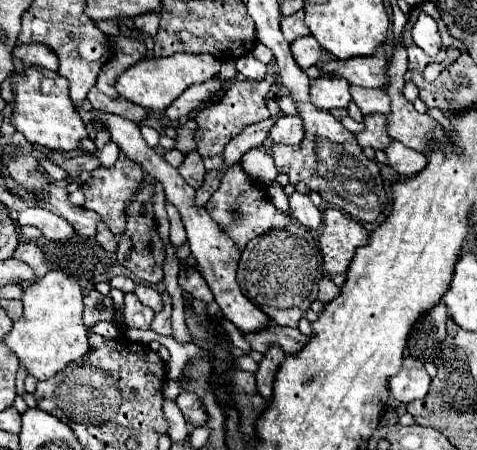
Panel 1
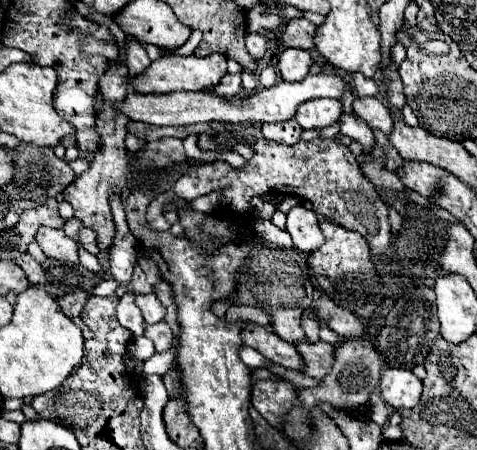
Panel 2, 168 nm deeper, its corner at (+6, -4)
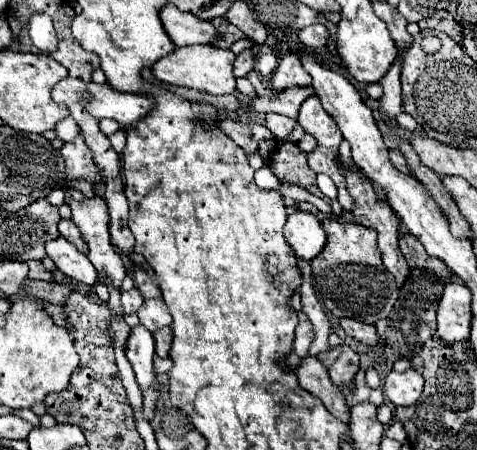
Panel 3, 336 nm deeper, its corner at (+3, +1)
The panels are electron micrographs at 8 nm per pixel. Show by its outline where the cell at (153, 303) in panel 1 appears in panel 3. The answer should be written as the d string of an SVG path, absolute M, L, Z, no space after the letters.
M147 299L143 307L137 311L141 325L145 325L149 331L157 331L165 325L171 325L171 313L165 307L165 301L159 299Z

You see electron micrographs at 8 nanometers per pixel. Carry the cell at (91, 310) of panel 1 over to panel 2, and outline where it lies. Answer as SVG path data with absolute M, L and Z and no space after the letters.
M84 290L64 294L62 298L58 298L58 308L60 308L68 318L80 316L80 312L82 312L82 304L86 302L86 298L88 298L88 294L86 294Z

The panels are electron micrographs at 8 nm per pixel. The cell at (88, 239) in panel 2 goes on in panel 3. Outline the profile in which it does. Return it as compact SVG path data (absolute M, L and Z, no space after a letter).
M63 219L63 221L59 223L59 233L61 233L65 239L69 239L73 245L77 245L79 251L87 251L87 245L85 245L85 241L83 241L83 235L81 235L79 227L75 227L75 223L73 223L71 219Z

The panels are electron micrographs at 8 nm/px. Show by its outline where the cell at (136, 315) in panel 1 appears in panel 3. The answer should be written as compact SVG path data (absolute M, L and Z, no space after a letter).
M133 287L131 291L123 291L121 293L121 305L123 305L123 311L129 315L129 313L137 313L139 307L143 303L143 297L141 293Z

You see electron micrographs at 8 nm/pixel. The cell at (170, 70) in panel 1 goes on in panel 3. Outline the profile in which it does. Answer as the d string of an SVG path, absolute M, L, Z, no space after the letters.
M191 45L191 47L175 49L169 55L161 57L153 65L153 77L167 85L207 91L211 95L225 95L235 91L235 77L231 71L233 61L235 61L235 55L231 49L217 49L211 45Z

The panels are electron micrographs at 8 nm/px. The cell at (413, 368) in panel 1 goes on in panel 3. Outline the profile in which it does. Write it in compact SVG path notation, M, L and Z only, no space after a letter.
M409 369L405 373L389 371L383 383L385 399L397 407L413 405L421 397L421 391L423 391L423 377L415 369Z

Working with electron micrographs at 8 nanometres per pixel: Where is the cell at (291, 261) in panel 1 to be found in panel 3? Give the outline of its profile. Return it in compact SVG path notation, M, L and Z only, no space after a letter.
M299 313L299 325L295 329L295 343L293 343L293 351L299 355L299 357L305 357L307 351L309 351L309 345L313 341L315 333L313 333L313 325L311 321L307 319L305 313Z

